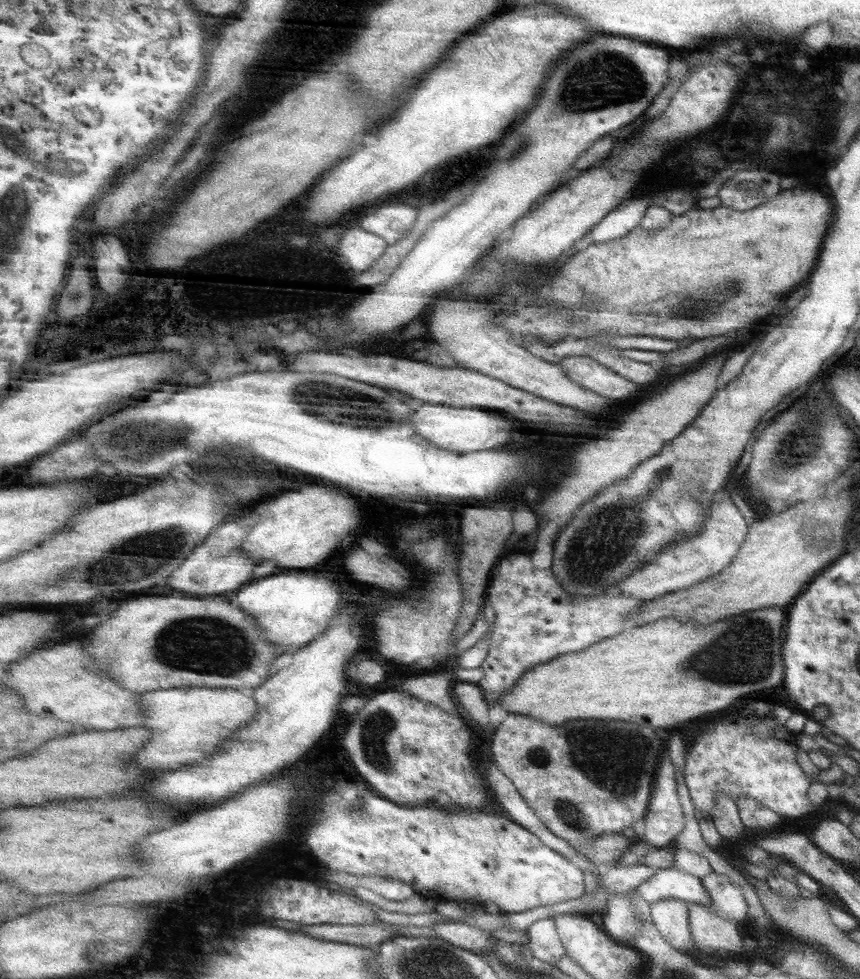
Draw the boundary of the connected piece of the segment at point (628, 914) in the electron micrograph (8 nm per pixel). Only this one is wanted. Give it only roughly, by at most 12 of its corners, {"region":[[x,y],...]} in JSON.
{"region":[[631,894],[605,899],[603,930],[615,943],[630,946],[641,921]]}

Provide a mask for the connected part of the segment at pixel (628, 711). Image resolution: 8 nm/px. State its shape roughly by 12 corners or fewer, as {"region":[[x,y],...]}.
{"region":[[787,606],[633,624],[507,712],[681,726],[783,684]]}

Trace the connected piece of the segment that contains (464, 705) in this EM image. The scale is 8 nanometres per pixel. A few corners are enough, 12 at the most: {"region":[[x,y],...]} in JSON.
{"region":[[460,682],[454,696],[467,717],[489,726],[489,698],[471,682]]}

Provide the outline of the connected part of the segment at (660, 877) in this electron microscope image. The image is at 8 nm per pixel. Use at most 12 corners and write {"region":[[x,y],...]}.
{"region":[[657,869],[634,889],[649,905],[664,898],[710,906],[700,879]]}

